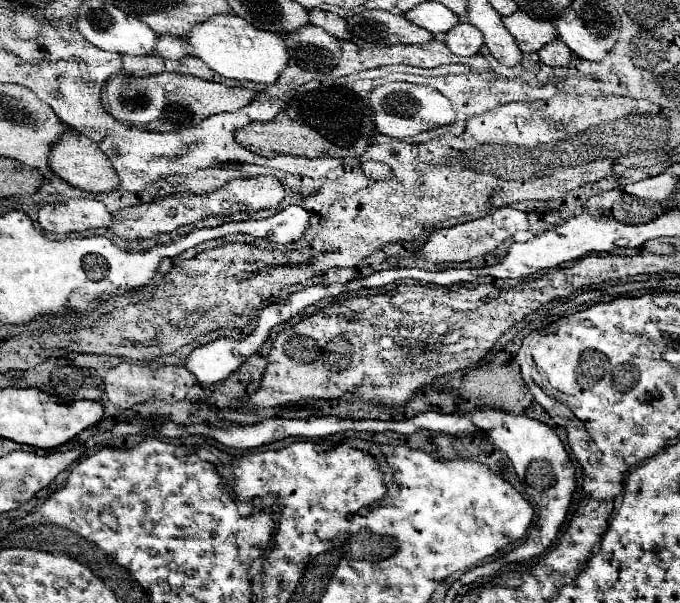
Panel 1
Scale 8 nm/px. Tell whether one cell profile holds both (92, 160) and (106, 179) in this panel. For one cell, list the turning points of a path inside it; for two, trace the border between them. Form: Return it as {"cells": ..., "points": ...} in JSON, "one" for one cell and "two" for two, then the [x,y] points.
{"cells":"one","points":[[99,170]]}

